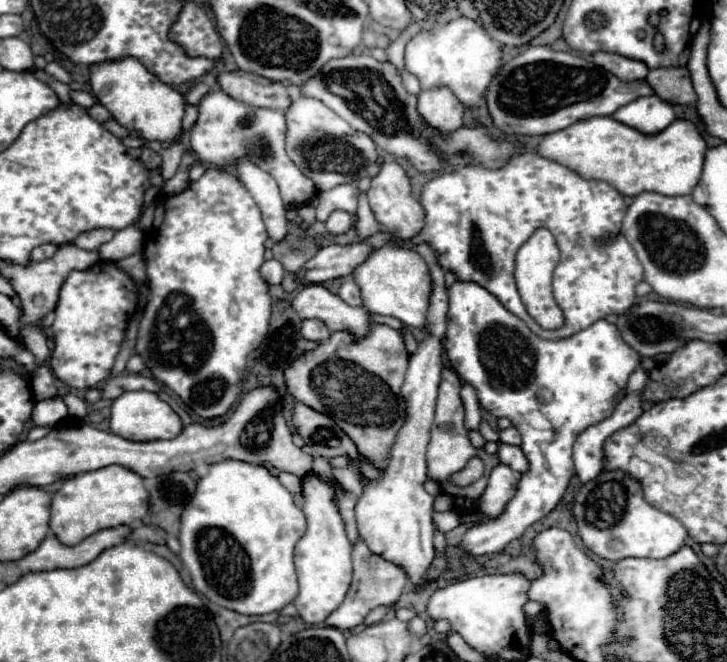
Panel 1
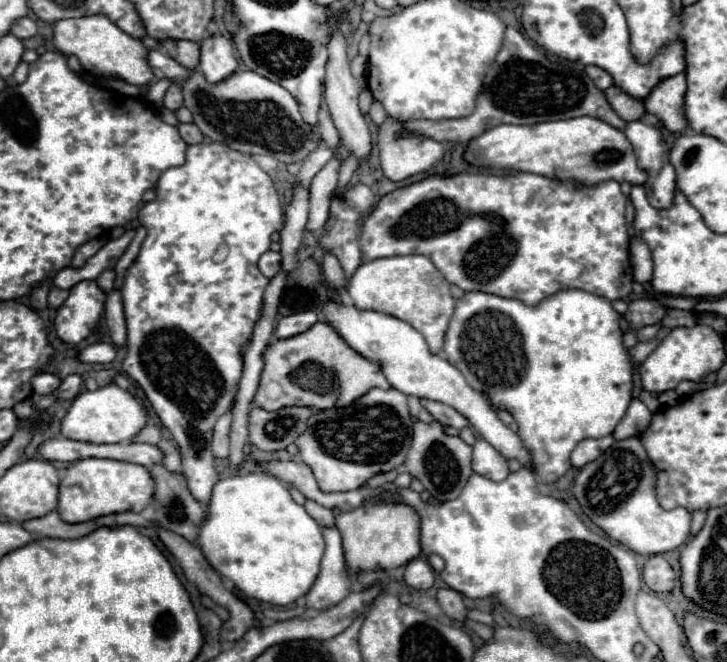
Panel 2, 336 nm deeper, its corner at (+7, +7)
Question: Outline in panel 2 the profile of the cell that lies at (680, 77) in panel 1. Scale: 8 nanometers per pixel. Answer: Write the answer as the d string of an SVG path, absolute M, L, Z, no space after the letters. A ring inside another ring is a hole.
M617 85L605 89L605 95L607 95L611 107L617 111L617 115L621 115L621 119L625 119L625 121L635 121L635 119L641 119L643 115L647 115L645 103L641 99L627 95Z

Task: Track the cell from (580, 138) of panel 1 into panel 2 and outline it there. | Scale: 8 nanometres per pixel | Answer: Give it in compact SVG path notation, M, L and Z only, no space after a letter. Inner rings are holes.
M573 117L563 121L545 121L535 125L499 125L471 139L465 151L471 165L503 167L515 171L537 173L553 179L577 179L585 185L615 179L641 185L647 181L647 171L637 165L633 145L621 129L593 117Z

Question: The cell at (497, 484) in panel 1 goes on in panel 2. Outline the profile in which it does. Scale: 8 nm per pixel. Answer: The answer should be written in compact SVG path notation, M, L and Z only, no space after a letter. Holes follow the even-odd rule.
M479 439L473 445L473 471L491 481L503 481L509 475L505 457L485 439Z

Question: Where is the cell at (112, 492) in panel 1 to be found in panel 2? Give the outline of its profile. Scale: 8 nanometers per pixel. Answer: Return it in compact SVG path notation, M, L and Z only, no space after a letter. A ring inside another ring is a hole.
M81 459L73 463L59 483L57 513L67 523L83 523L121 511L143 511L153 499L153 479L143 465L113 459Z

